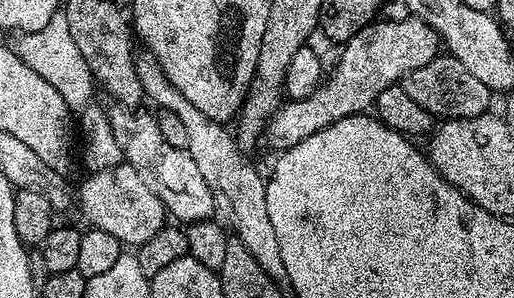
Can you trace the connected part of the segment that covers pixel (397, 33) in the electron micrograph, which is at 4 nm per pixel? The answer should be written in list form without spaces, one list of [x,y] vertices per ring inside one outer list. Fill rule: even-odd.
[[[417,17],[388,19],[363,27],[349,43],[343,44],[340,60],[332,71],[332,79],[325,78],[313,93],[302,100],[285,102],[268,121],[266,143],[276,153],[288,151],[298,141],[306,141],[314,133],[334,121],[367,112],[375,104],[382,89],[400,83],[404,76],[422,65],[430,65],[441,54],[442,40],[434,28]]]

